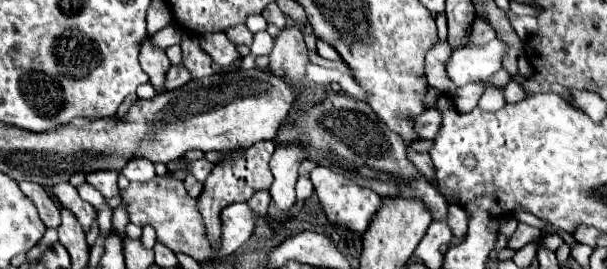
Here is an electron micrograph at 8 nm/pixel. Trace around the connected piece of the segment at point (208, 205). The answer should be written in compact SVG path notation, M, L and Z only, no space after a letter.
M263 140L263 142L253 144L251 148L241 148L241 156L223 156L213 166L211 174L205 180L203 194L197 200L199 212L205 220L209 240L213 244L219 244L219 238L221 238L221 220L219 220L221 210L233 202L247 202L257 190L263 190L265 186L273 184L273 176L269 170L269 158L271 158L273 150L275 150L275 142Z

